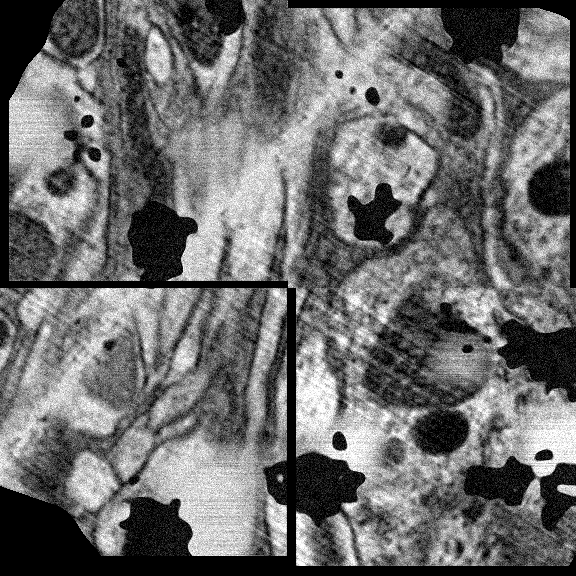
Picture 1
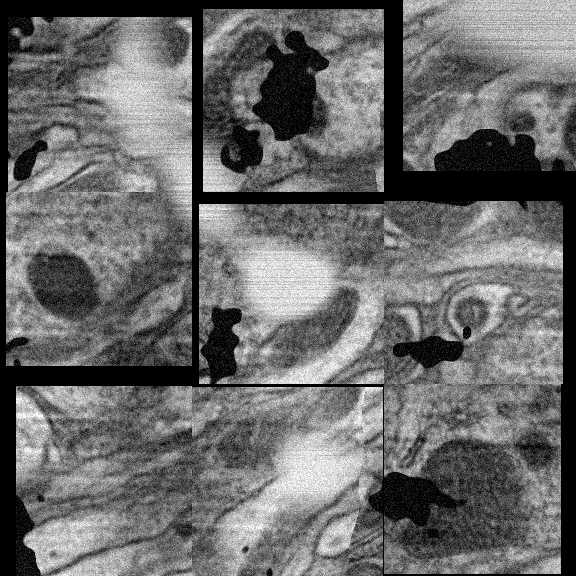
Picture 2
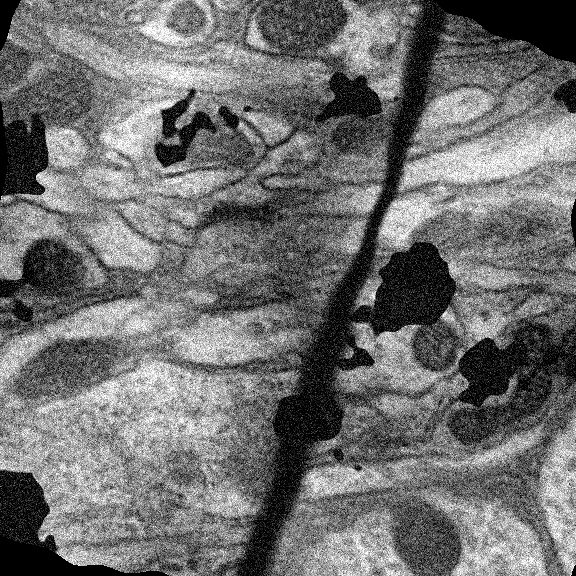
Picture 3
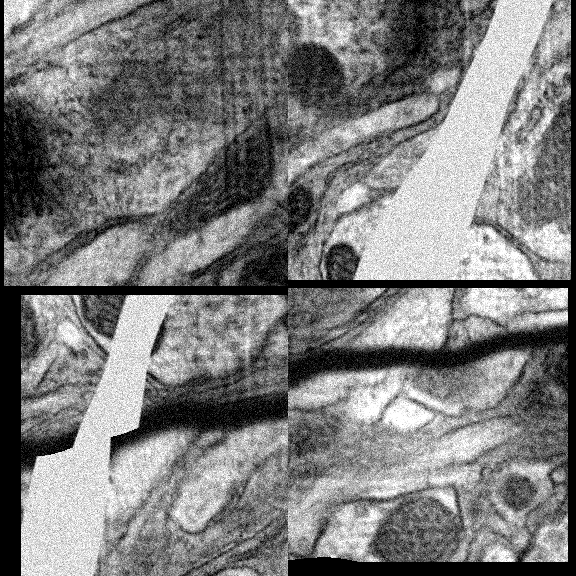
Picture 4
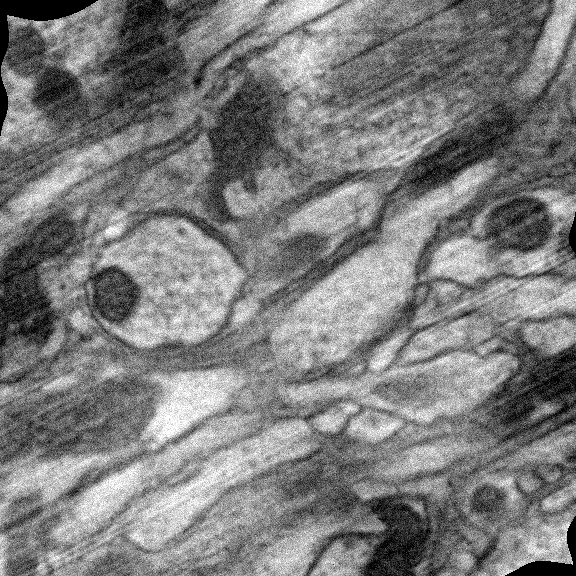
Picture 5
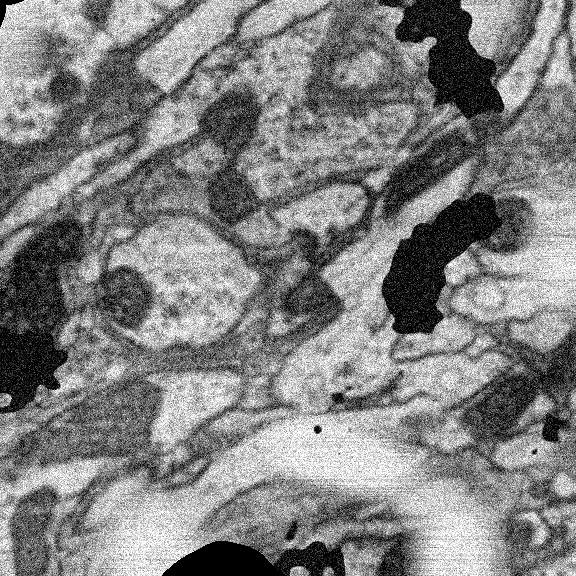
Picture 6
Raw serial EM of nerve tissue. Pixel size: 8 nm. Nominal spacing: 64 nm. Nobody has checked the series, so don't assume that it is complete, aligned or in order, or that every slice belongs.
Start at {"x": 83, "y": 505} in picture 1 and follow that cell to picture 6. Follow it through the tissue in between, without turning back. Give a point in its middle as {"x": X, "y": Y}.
{"x": 550, "y": 331}

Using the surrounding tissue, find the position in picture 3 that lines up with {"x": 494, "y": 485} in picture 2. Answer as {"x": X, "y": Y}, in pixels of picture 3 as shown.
{"x": 242, "y": 451}

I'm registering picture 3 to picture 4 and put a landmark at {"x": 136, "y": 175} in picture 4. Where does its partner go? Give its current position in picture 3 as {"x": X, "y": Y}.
{"x": 176, "y": 399}

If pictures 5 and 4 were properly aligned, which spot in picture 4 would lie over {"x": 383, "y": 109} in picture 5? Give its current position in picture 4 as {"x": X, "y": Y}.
{"x": 136, "y": 148}

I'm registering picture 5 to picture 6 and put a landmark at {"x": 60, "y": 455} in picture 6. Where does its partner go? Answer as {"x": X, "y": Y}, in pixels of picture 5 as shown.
{"x": 50, "y": 455}

